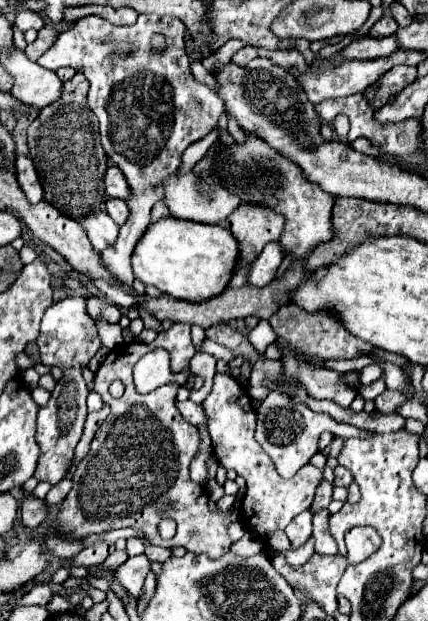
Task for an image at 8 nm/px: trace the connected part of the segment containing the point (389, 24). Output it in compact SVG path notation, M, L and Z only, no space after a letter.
M383 16L381 20L377 20L373 24L373 28L369 30L369 36L371 38L383 38L383 36L391 36L397 32L397 22L393 20L393 16Z

